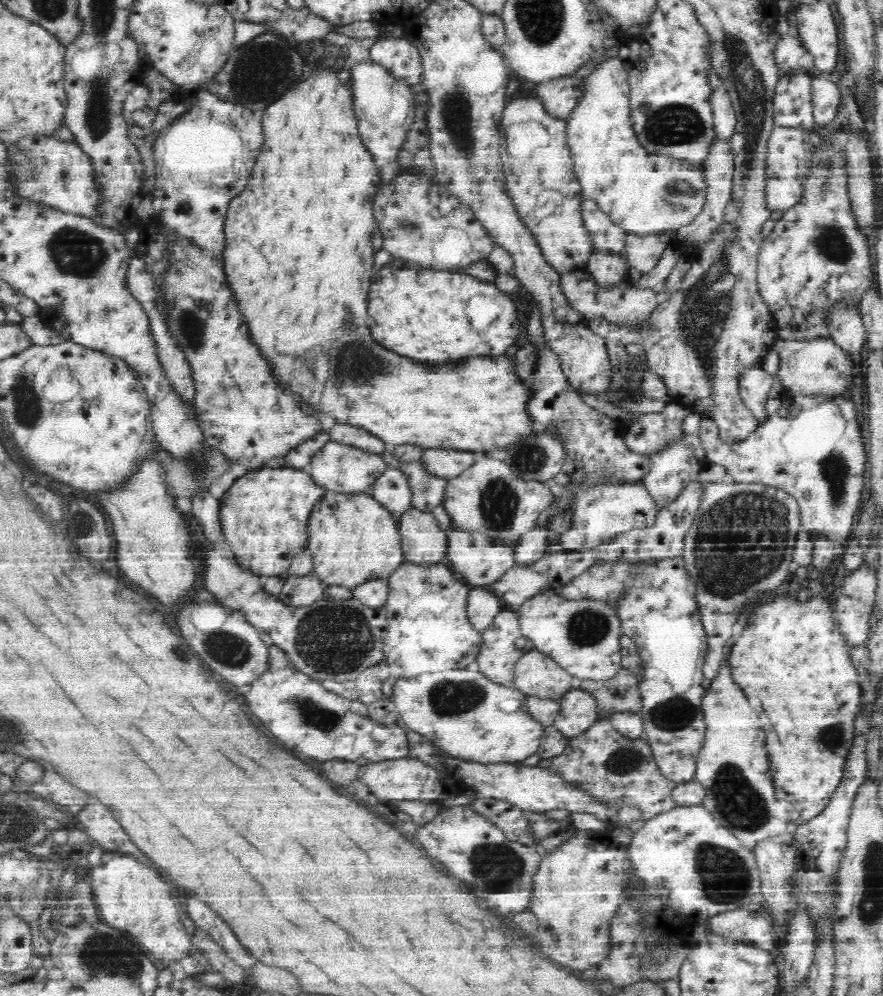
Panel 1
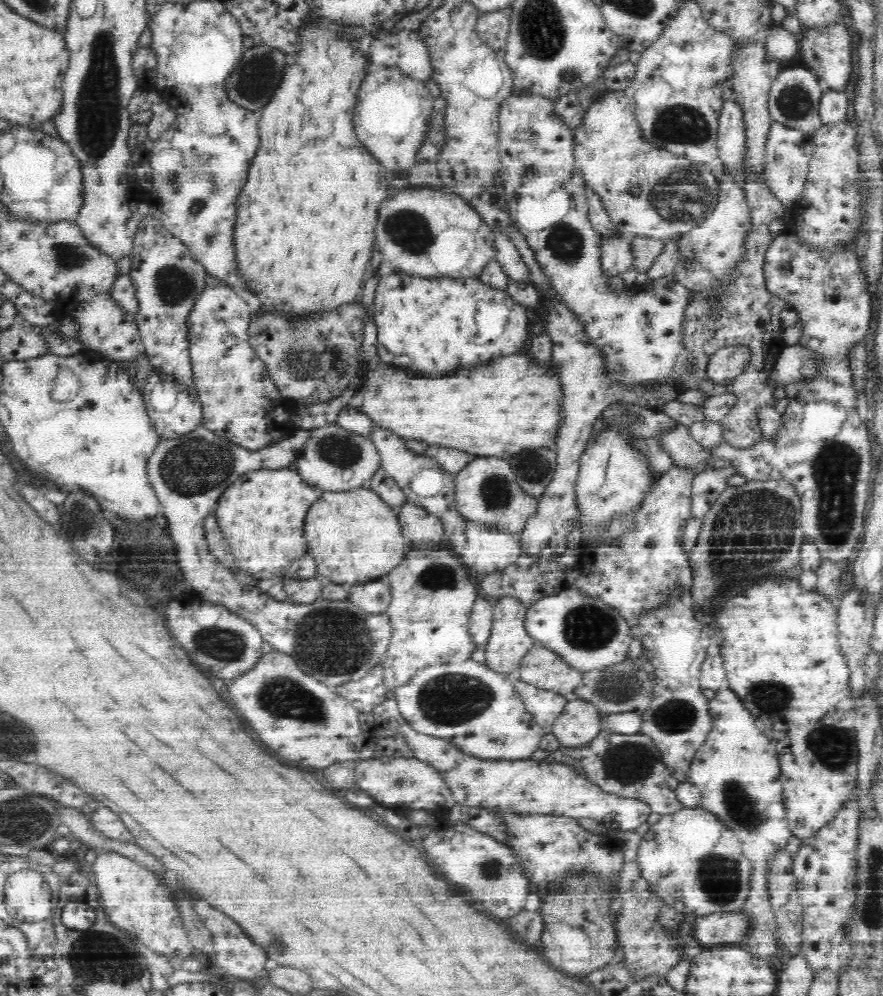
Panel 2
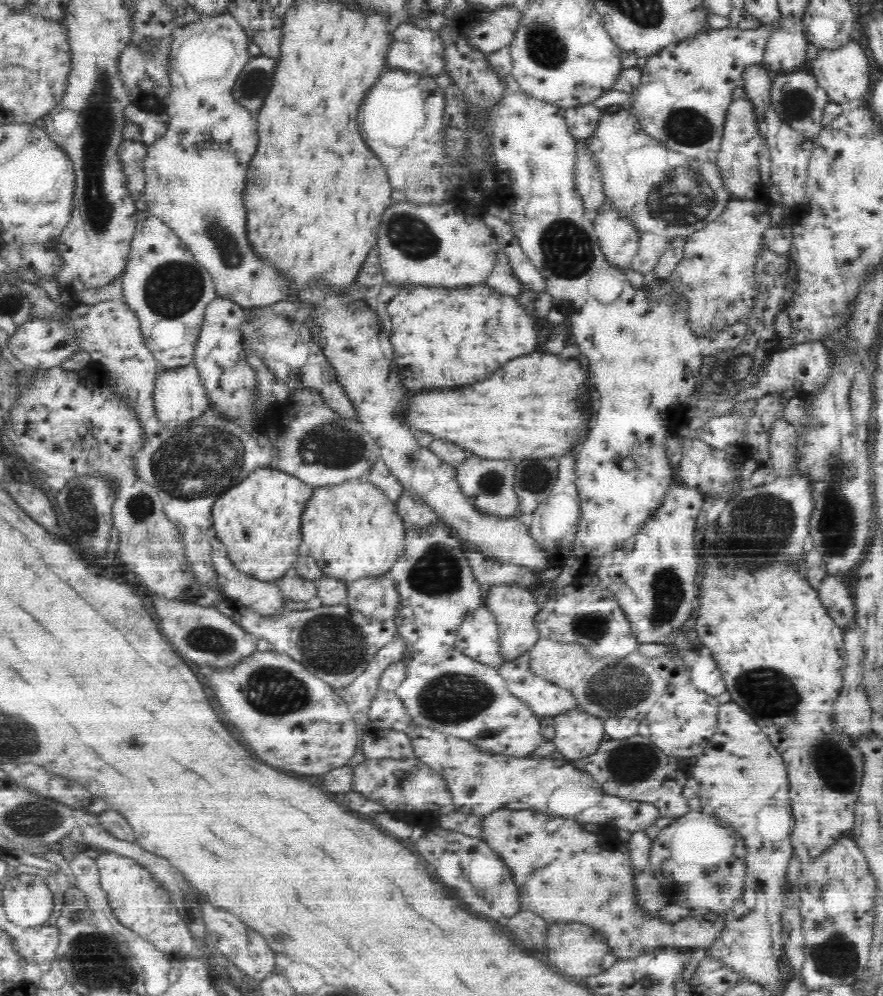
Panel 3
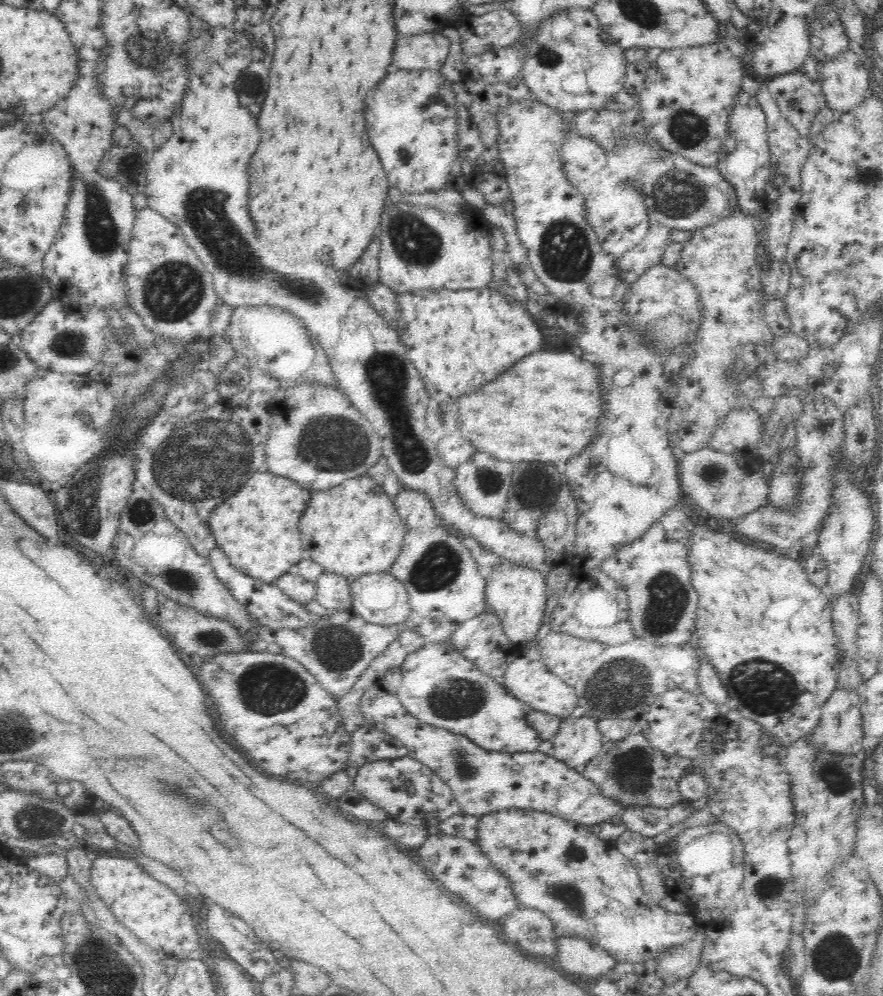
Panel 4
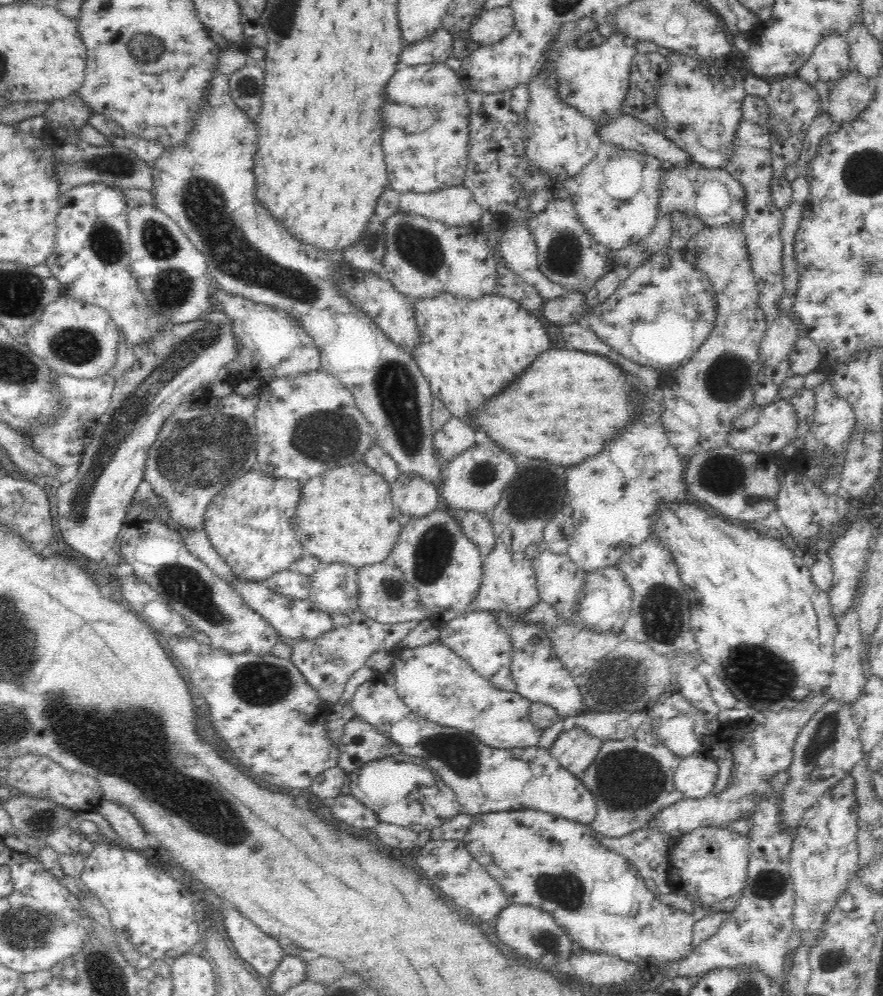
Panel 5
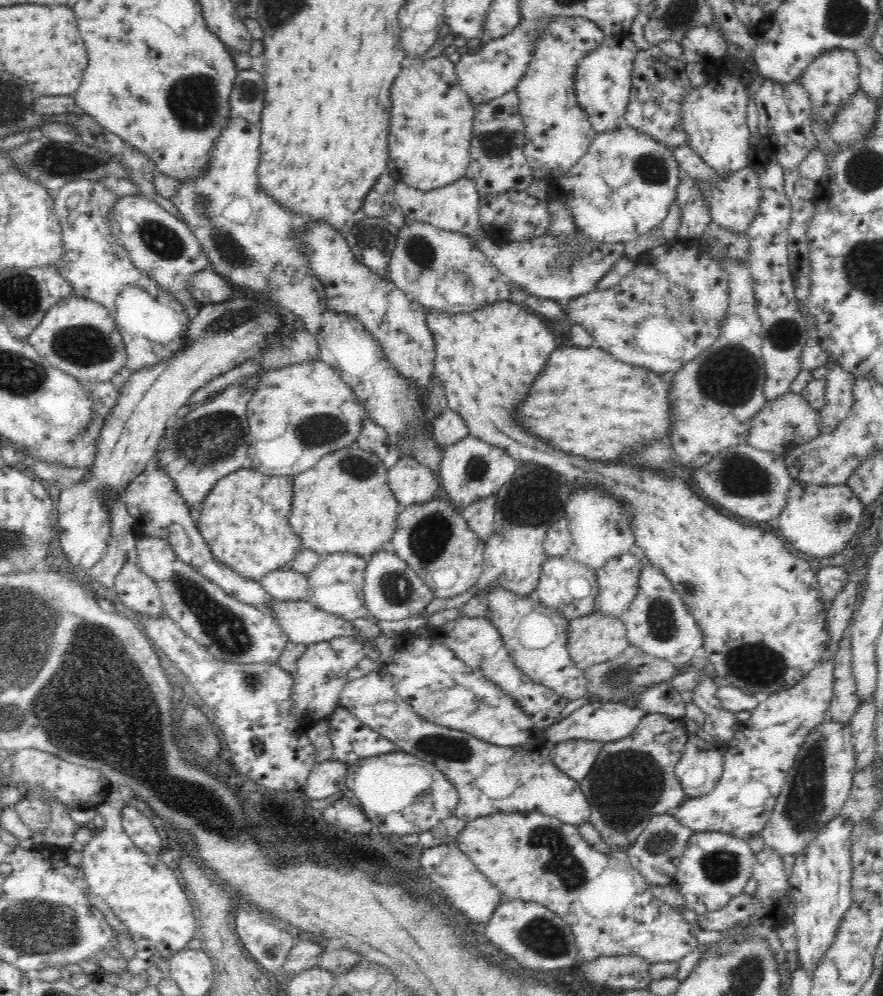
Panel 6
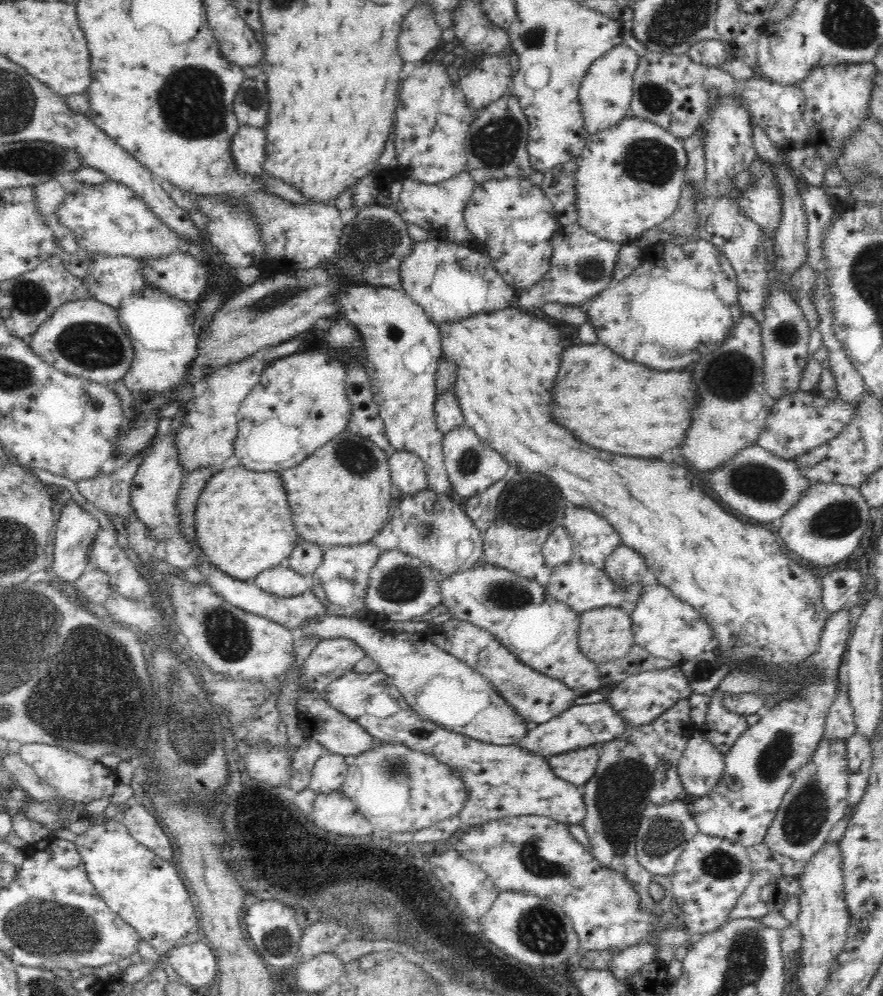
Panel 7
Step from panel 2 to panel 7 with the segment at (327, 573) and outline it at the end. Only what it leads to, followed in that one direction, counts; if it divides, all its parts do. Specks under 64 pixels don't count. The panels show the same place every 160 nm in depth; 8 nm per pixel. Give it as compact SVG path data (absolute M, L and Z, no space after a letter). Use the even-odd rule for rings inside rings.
M348 429L320 446L298 466L282 470L280 476L295 529L302 541L324 548L364 544L376 538L390 522L389 458L370 439L352 434Z

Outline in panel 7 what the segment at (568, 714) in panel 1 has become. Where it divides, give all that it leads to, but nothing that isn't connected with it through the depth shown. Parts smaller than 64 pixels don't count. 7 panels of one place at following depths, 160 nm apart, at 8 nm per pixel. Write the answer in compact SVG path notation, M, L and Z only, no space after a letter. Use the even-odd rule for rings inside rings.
M588 746L550 757L548 763L558 778L582 786L596 774L600 758L599 746Z

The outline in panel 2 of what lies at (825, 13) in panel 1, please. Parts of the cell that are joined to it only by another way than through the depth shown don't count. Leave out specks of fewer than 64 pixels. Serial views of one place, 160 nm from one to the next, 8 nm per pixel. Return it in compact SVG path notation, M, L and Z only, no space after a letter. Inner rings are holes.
M844 22L833 24L823 31L797 29L800 35L801 56L804 66L810 69L818 80L824 84L825 89L836 92L850 92L855 88L852 81L854 72L854 50L852 49L852 34Z

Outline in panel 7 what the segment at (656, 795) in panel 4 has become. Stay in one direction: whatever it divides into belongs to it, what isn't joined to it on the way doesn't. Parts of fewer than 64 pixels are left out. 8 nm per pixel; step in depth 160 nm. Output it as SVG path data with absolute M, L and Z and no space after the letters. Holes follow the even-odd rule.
M689 699L679 700L674 706L672 706L672 708L669 708L665 713L662 713L658 718L656 718L655 721L637 727L628 727L626 730L624 730L623 736L621 738L612 739L611 742L599 745L600 758L596 768L596 774L594 774L594 776L588 779L588 782L585 782L584 784L583 800L585 801L585 808L587 813L586 816L584 816L584 820L581 824L585 828L589 841L593 846L591 848L592 855L594 855L594 858L596 858L598 862L602 863L602 865L607 866L607 868L610 868L611 870L622 872L628 878L629 882L636 884L634 889L636 889L636 891L638 891L638 895L640 895L640 907L642 907L642 909L653 912L655 911L654 907L656 906L656 902L654 902L654 899L650 897L650 893L648 893L648 886L656 882L661 884L665 888L666 892L670 892L670 894L672 894L672 891L670 891L672 888L671 878L670 876L660 877L659 875L652 875L648 873L648 871L644 869L644 866L642 866L637 861L636 832L638 830L638 826L640 825L640 818L642 818L642 813L645 812L645 809L649 805L668 805L669 803L675 802L676 800L684 799L687 797L684 792L685 788L683 787L682 781L680 780L680 775L678 775L677 768L680 762L680 758L682 758L684 752L686 751L688 742L690 738L692 738L692 734L695 734L695 731L698 730L690 718L690 711L691 708L689 705Z

